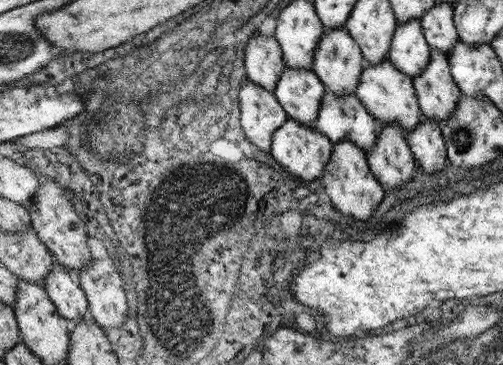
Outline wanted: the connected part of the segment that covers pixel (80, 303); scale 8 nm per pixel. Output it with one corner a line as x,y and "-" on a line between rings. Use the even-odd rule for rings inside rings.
53,260
53,270
45,280
45,294
55,310
73,326
83,320
83,312
87,310
87,302
83,290
69,278
67,268

